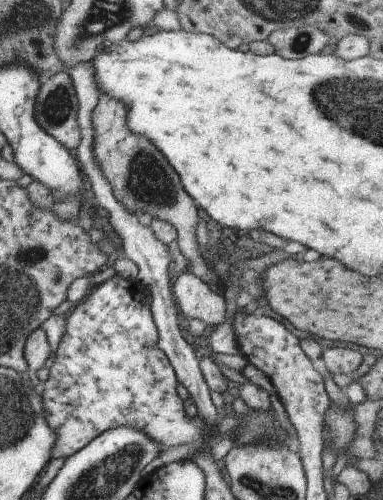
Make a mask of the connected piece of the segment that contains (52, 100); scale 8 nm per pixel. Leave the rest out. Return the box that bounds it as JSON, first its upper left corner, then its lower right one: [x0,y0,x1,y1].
[34,70,79,150]

